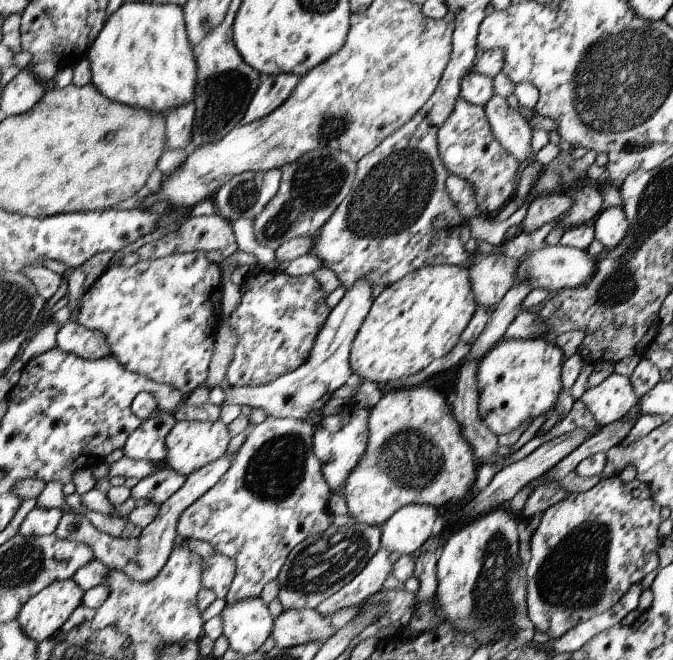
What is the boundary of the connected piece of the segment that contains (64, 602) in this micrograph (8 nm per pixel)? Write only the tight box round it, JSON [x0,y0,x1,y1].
[18,579,84,641]

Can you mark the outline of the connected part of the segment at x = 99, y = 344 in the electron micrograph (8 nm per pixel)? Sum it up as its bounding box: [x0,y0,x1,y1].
[56,320,111,360]

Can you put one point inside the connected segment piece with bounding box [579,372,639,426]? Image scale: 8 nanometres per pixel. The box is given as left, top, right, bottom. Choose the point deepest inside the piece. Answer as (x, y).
(610, 400)

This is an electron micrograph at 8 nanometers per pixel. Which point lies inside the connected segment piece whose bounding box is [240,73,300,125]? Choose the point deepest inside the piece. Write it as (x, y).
(273, 91)

